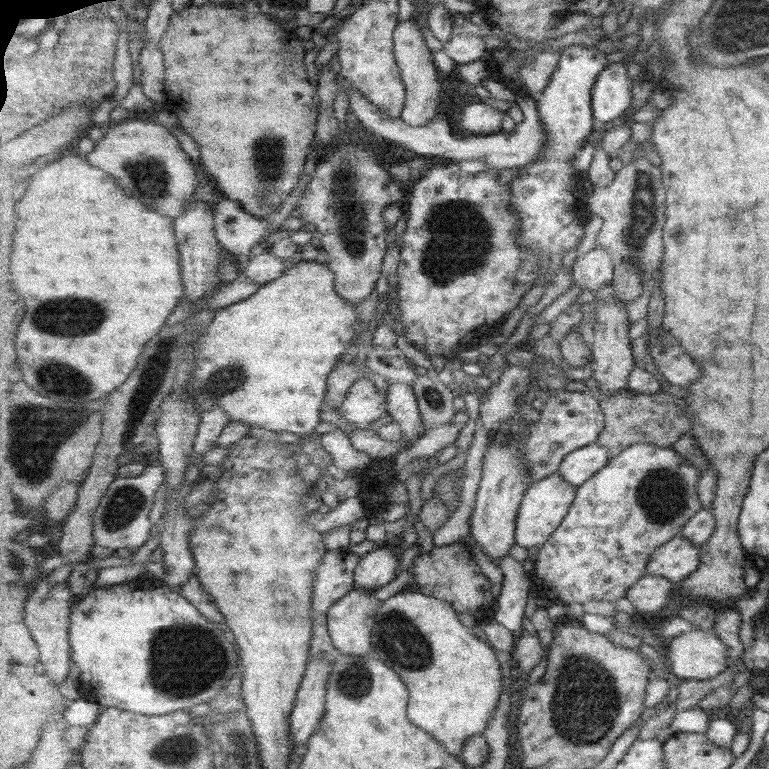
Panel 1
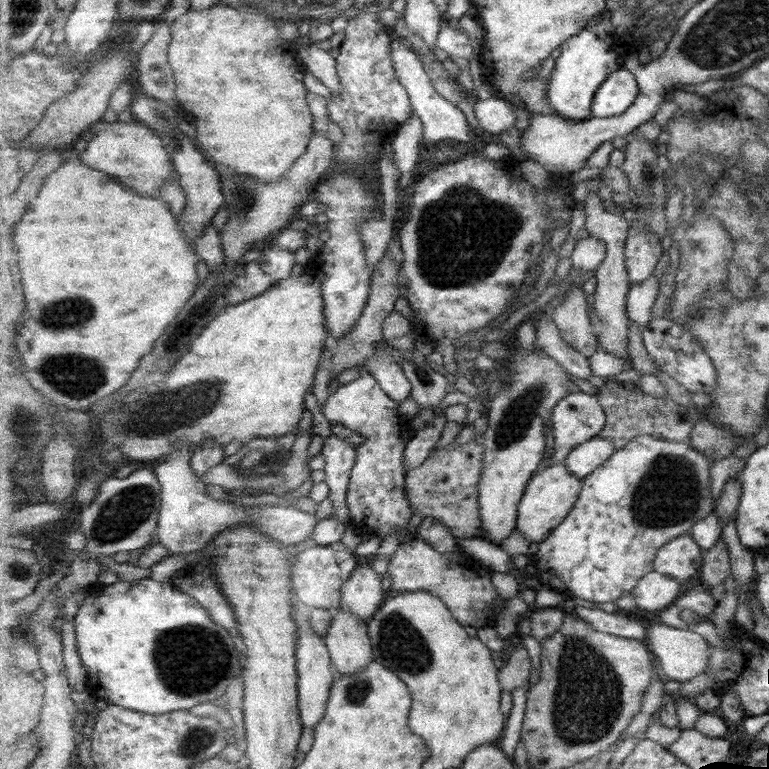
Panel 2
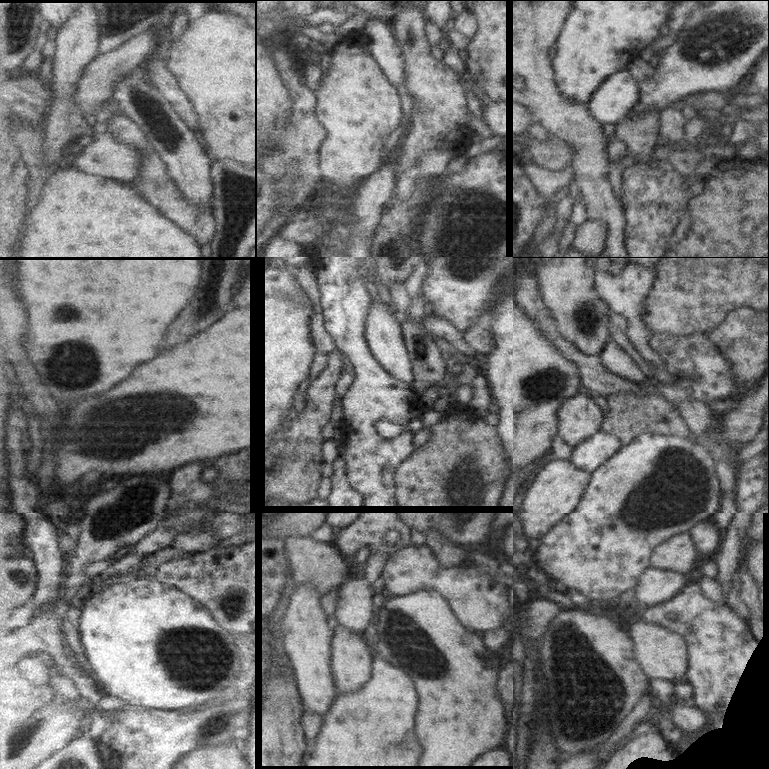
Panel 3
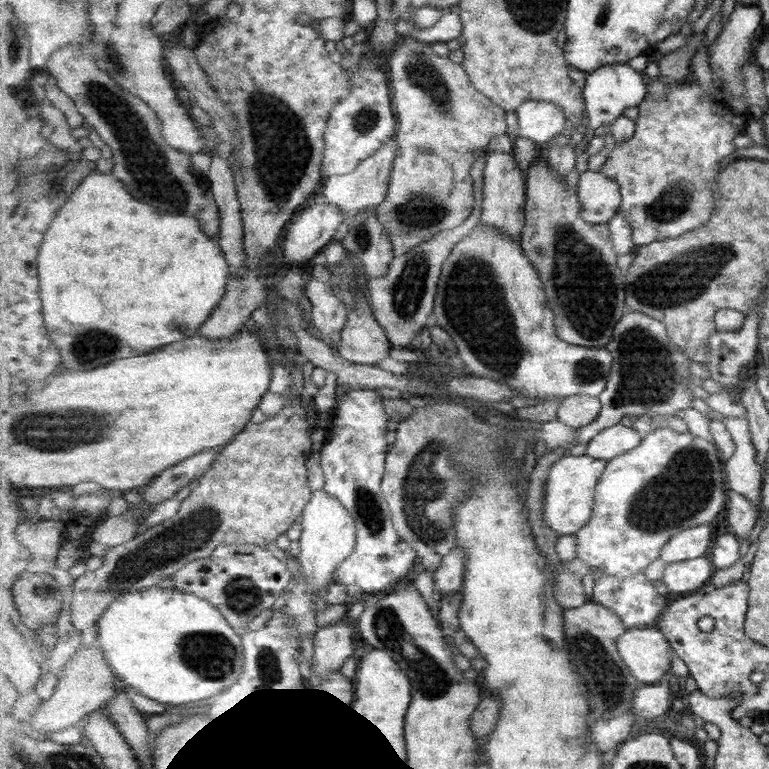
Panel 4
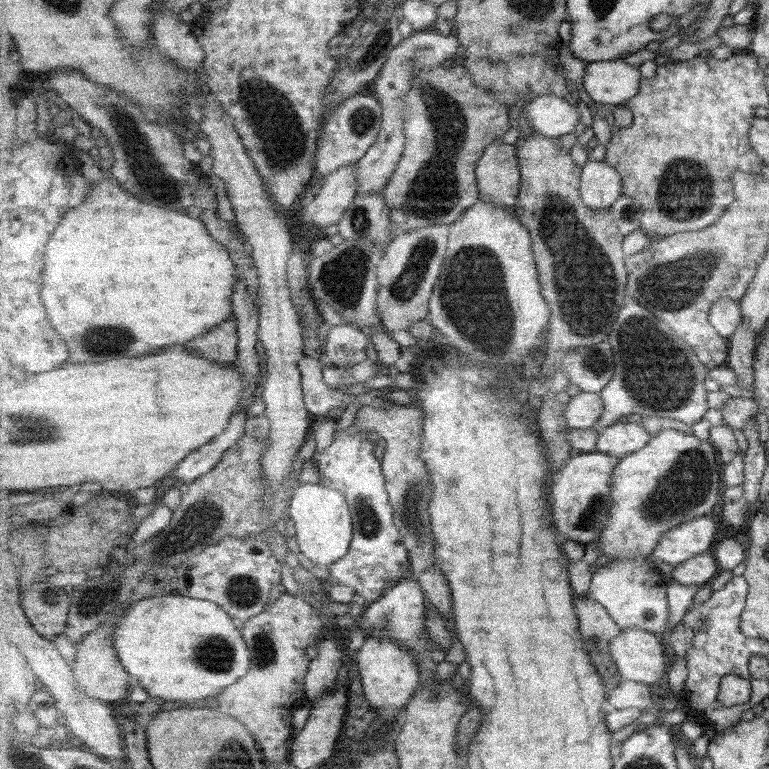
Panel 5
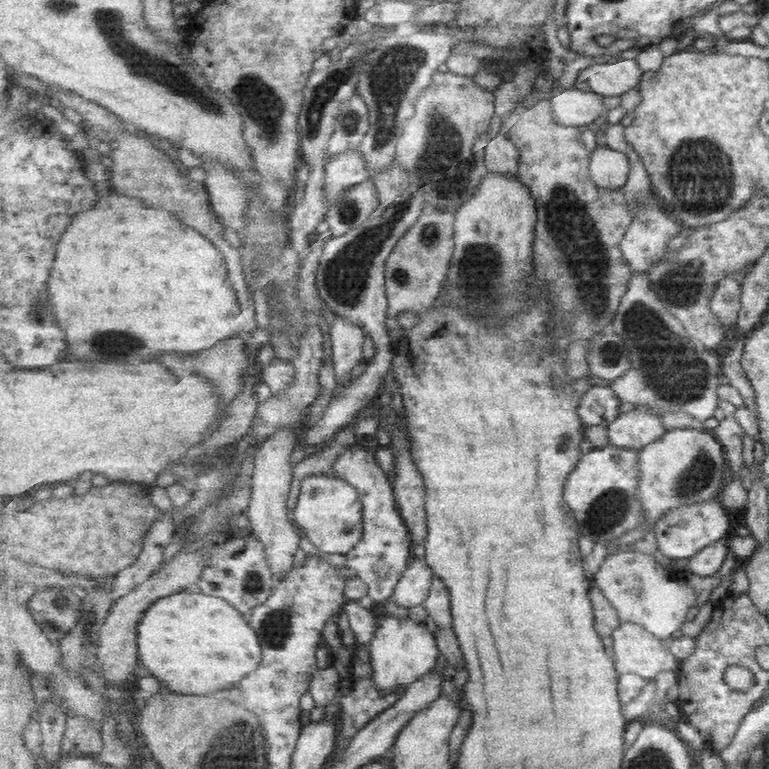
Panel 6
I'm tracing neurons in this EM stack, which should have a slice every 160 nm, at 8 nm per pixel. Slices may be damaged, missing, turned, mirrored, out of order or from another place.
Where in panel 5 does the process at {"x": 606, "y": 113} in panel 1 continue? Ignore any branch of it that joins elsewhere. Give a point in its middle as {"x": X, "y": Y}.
{"x": 612, "y": 82}

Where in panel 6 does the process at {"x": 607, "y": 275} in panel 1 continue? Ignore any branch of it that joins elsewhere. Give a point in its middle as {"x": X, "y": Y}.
{"x": 610, "y": 168}

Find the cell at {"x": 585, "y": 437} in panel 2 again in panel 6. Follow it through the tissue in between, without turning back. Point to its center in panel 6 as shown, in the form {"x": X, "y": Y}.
{"x": 600, "y": 406}

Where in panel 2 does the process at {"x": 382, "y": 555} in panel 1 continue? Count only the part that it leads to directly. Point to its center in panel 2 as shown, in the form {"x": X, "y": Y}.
{"x": 362, "y": 595}

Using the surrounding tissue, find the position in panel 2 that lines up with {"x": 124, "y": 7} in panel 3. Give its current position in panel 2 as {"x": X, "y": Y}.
{"x": 126, "y": 4}

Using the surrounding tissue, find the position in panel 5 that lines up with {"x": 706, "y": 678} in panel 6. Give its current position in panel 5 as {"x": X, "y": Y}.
{"x": 700, "y": 683}

